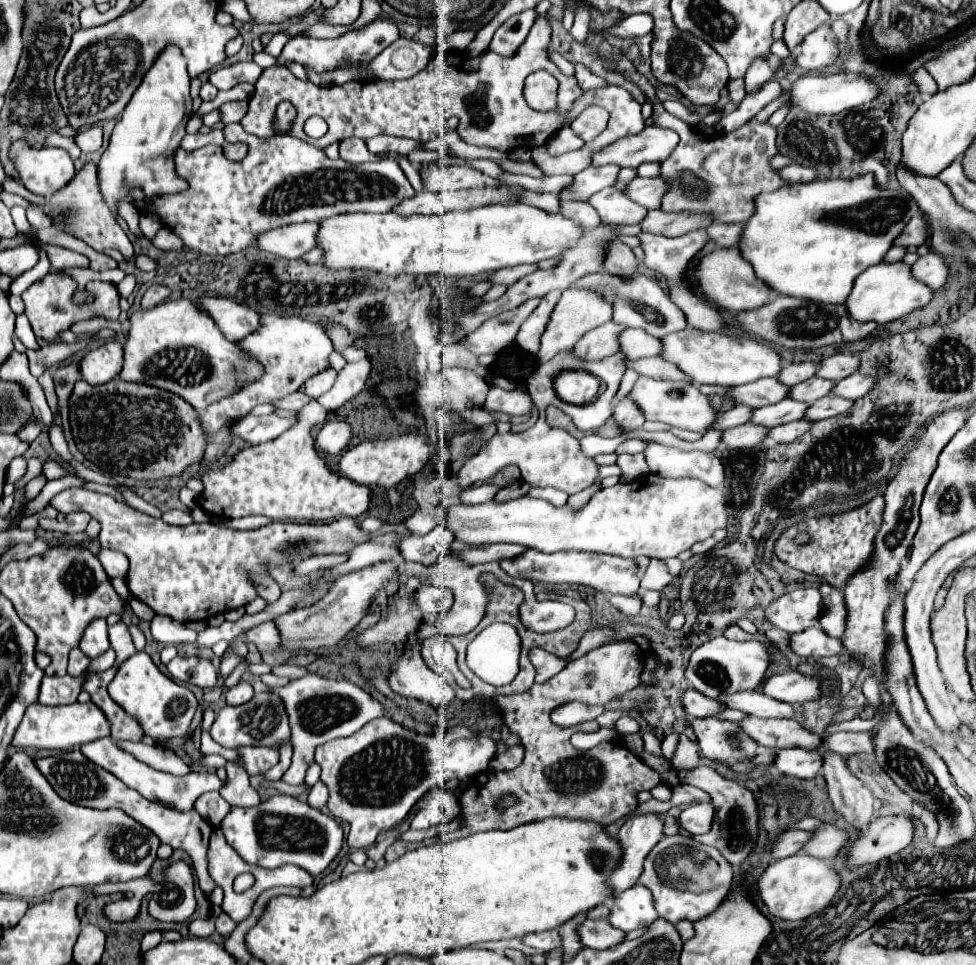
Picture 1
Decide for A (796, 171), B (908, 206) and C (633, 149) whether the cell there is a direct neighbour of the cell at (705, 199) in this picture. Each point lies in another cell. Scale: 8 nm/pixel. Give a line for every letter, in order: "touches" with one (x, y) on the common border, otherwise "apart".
A: touches (782, 176)
B: touches (759, 194)
C: touches (674, 131)

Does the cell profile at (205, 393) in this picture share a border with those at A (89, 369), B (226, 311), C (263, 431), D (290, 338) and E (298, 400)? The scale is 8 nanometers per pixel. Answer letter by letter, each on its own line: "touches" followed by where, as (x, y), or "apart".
A: touches (123, 359)
B: touches (215, 322)
C: apart
D: touches (245, 384)
E: apart

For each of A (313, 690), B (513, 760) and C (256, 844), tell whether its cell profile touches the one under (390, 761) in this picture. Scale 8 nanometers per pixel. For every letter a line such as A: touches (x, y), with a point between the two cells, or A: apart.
A: touches (345, 736)
B: touches (491, 760)
C: touches (335, 818)

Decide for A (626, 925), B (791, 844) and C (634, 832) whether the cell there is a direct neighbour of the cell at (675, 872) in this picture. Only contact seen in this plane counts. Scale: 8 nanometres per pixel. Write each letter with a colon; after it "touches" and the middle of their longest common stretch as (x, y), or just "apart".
A: touches (652, 897)
B: apart
C: touches (645, 857)

